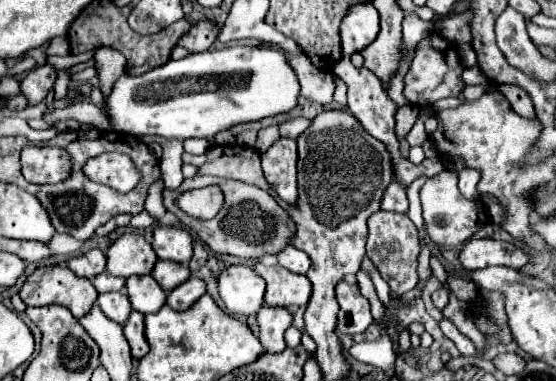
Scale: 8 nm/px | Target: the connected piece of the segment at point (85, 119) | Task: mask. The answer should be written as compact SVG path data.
M76 103L76 105L68 105L68 107L62 107L62 109L54 109L52 113L46 113L44 115L44 121L48 125L54 125L54 121L58 119L76 119L78 123L86 123L86 125L94 125L102 131L108 129L108 121L106 117L102 115L102 111L92 105L92 103Z

